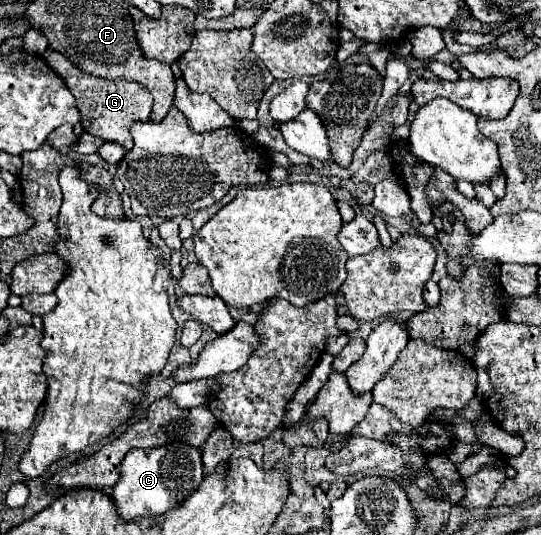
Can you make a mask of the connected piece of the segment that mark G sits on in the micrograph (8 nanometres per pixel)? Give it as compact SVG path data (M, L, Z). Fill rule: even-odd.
M45 50L43 58L65 80L65 84L77 98L77 108L81 114L83 130L107 142L117 142L129 150L133 146L133 140L129 134L131 124L137 120L149 120L149 112L153 106L153 98L149 90L143 90L139 82L107 82L105 78L95 78L79 70L77 66L73 66L73 62L63 58L63 54L59 54L57 50Z

